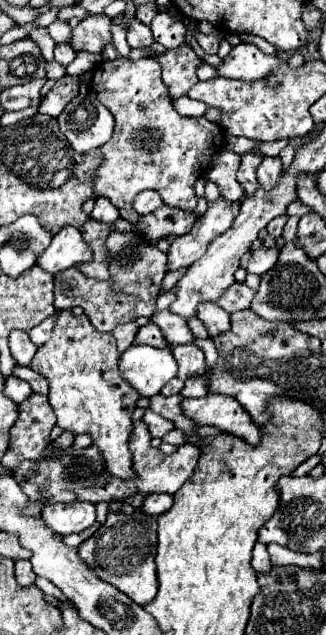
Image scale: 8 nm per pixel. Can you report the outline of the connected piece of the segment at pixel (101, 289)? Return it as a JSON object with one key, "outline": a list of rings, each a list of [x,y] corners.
{"outline":[[[112,233],[108,237],[108,253],[112,273],[112,279],[108,283],[88,279],[74,267],[54,275],[56,309],[72,309],[78,305],[84,309],[92,325],[104,333],[112,333],[120,323],[136,321],[138,317],[150,319],[156,311],[156,299],[162,291],[162,279],[168,273],[168,257],[156,245],[144,243],[136,233]]]}

